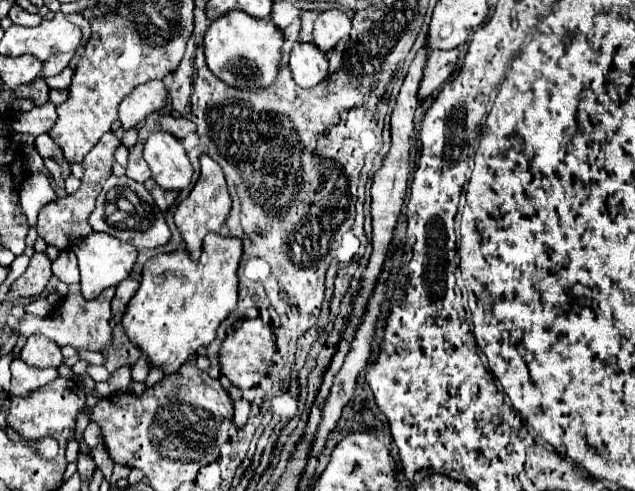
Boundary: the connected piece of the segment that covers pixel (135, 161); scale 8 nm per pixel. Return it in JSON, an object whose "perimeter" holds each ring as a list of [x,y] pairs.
{"perimeter":[[[141,139],[129,149],[129,165],[125,169],[125,175],[139,183],[145,183],[145,179],[151,177],[151,171],[143,159],[143,141]]]}

